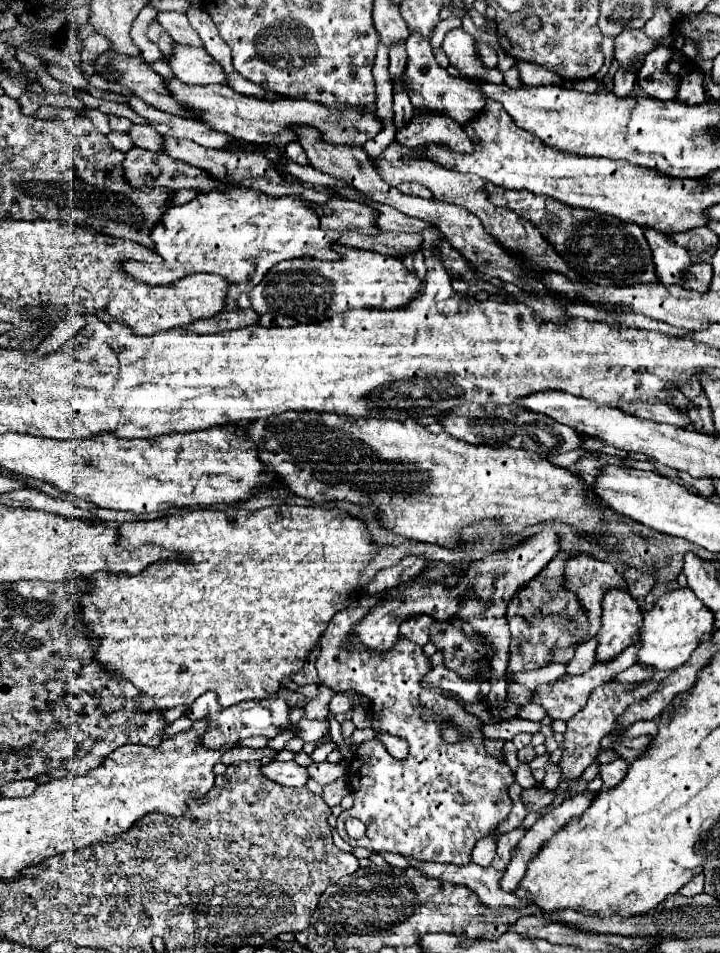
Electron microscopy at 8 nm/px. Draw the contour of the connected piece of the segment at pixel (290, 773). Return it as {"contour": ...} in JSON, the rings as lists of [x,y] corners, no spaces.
{"contour":[[[271,761],[263,765],[263,773],[271,781],[287,787],[305,787],[307,781],[311,779],[307,773],[307,767],[301,767],[295,761]]]}

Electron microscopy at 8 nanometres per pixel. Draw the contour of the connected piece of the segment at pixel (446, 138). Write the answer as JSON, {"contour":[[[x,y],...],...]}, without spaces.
{"contour":[[[415,113],[409,125],[403,125],[401,129],[395,131],[395,141],[409,149],[425,143],[439,143],[465,153],[473,149],[469,143],[469,137],[465,135],[463,127],[457,121],[445,119],[445,115],[433,115],[433,113],[423,113],[423,115]]]}

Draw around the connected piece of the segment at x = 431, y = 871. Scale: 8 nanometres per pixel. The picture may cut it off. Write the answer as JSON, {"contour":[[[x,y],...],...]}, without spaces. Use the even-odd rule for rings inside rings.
{"contour":[[[405,857],[405,859],[413,869],[423,871],[423,875],[429,879],[435,877],[439,881],[451,881],[451,883],[469,887],[481,897],[481,901],[485,901],[485,905],[493,909],[517,907],[517,895],[501,891],[499,879],[503,873],[493,867],[479,867],[475,863],[457,867],[457,865],[443,865],[443,863],[431,863],[431,861],[417,861],[415,857]]]}

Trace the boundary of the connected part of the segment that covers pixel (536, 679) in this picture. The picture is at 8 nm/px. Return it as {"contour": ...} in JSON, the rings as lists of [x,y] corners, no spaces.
{"contour":[[[552,663],[547,667],[541,669],[535,669],[526,672],[519,672],[509,675],[506,673],[507,683],[510,684],[511,680],[513,683],[524,685],[532,690],[559,677],[563,676],[566,672],[566,664]]]}

